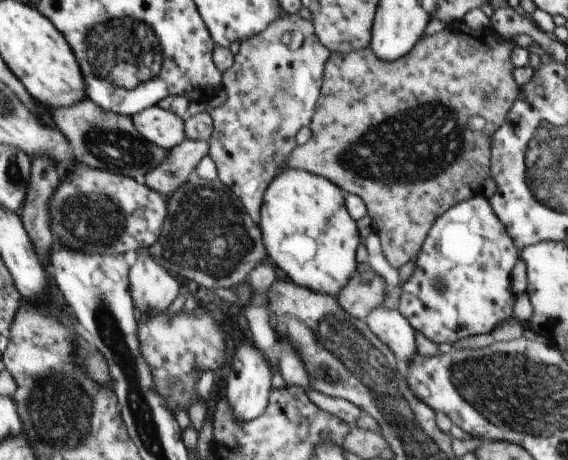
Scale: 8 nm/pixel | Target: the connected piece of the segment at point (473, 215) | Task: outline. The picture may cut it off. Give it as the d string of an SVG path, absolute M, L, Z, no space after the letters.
M478 195L455 204L434 221L416 254L416 268L402 285L398 311L416 332L437 345L491 333L504 320L514 316L512 310L517 295L512 291L510 276L520 258L519 253L486 197Z

